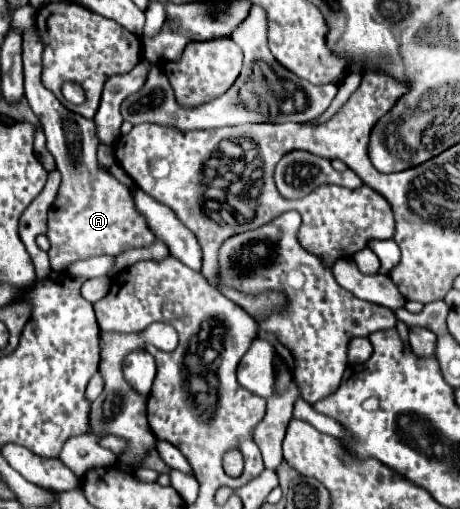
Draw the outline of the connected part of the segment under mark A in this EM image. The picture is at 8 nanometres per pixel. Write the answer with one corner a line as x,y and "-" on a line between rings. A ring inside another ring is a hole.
35,28
23,32
23,68
25,68
25,98
31,104
31,110
35,112
35,116
41,120
41,128
47,136
47,150
53,154
55,162
57,162
57,170
61,172
61,186
59,186
59,194
51,206
49,212
49,222
47,222
47,238
51,242
49,248
49,260
51,260
51,268
55,272
65,272
71,264
79,262
79,260
87,260
91,256
101,256
101,254
109,254
109,256
119,256
129,248
149,248
155,242
153,232
149,232
143,216
139,216
139,212
133,206
133,198
131,198
131,190
125,184
119,184
119,180
99,164
97,160
97,146
99,140
95,136
95,124
71,110
67,110
55,96
51,90
47,90
41,84
42,73
42,52
43,42
37,34

